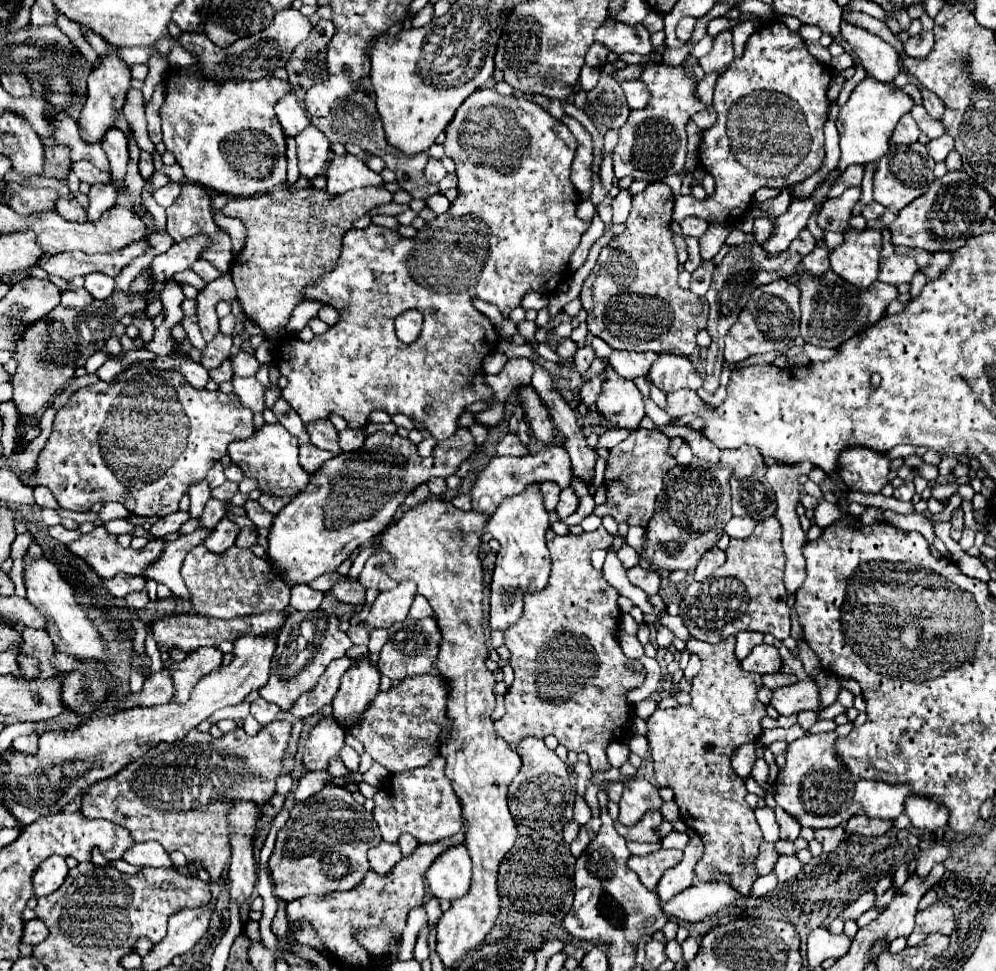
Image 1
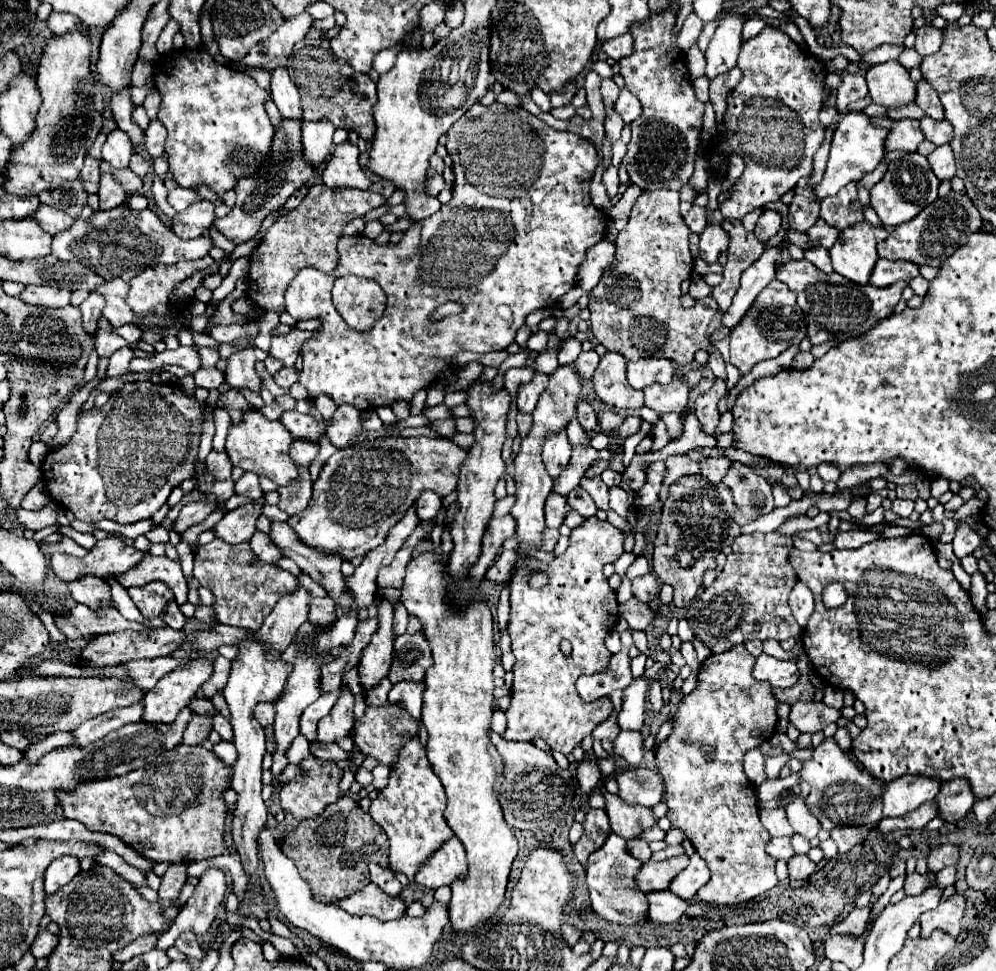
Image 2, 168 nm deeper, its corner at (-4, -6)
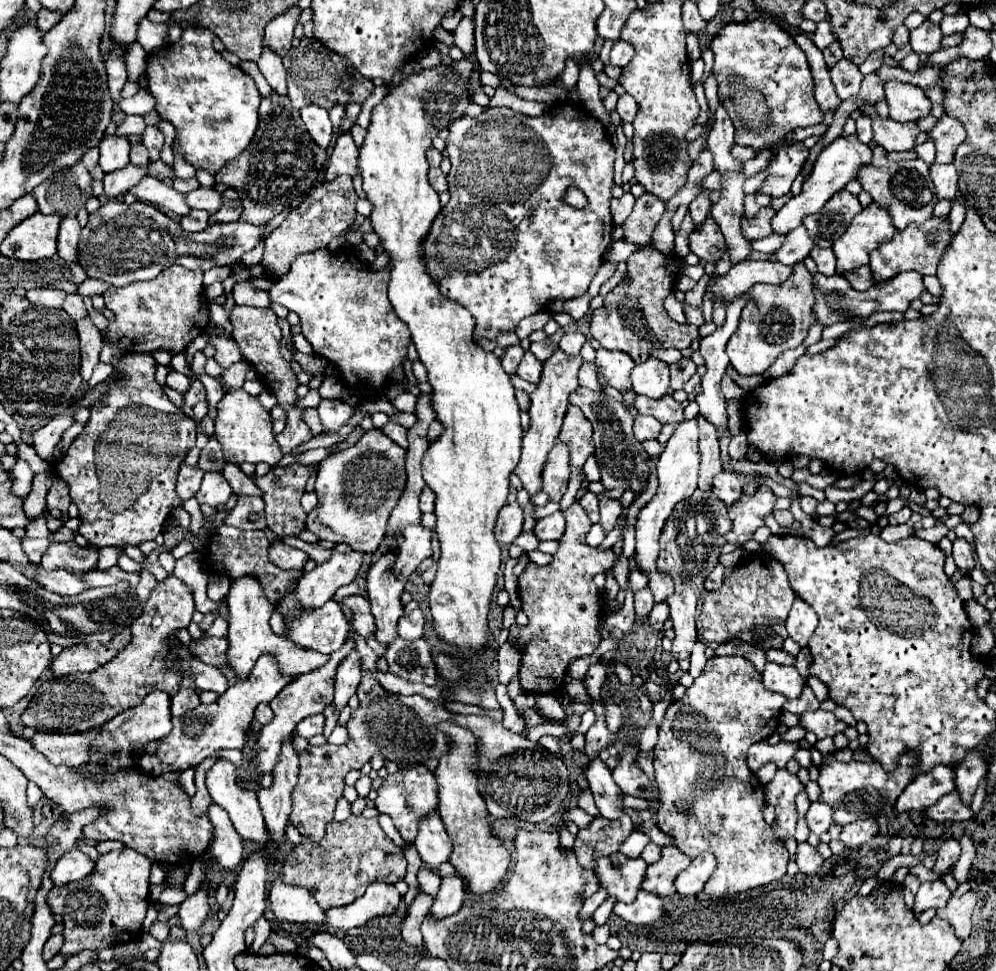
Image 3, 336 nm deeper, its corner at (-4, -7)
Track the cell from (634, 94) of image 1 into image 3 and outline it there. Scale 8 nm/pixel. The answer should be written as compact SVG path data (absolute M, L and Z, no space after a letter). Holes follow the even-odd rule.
M622 94L618 104L616 104L616 112L620 114L620 118L624 122L632 122L636 112L638 112L638 104L636 104L636 100L630 94Z

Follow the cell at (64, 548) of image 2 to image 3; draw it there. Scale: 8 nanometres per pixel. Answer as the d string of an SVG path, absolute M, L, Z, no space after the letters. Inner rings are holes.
M22 538L22 548L30 560L30 564L40 564L44 550L48 548L50 541L48 538Z

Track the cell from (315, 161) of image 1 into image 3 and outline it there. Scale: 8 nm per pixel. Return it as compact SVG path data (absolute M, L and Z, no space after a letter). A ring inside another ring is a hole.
M310 104L310 106L302 108L300 114L302 114L302 120L304 120L310 136L314 138L314 142L322 148L328 148L328 144L332 140L332 122L328 118L328 110L324 110L316 104Z

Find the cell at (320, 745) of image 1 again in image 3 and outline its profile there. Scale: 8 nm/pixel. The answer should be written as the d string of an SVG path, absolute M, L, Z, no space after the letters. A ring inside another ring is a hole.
M354 648L338 666L336 670L336 690L334 690L334 706L340 712L352 694L356 694L356 688L360 684L360 652Z

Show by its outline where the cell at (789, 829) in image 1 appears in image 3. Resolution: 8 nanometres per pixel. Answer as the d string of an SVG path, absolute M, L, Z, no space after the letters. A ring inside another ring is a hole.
M812 802L810 810L806 812L806 822L808 822L810 832L814 832L814 834L828 832L828 828L834 824L832 814L834 814L834 810L832 810L830 804L826 804L826 802Z

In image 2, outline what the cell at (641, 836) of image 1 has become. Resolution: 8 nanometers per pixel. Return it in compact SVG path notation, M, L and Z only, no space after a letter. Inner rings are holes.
M602 789L602 795L606 797L606 813L610 817L610 827L616 835L624 837L626 841L642 837L642 833L658 823L652 809L640 807L640 805L624 805L624 801L618 795L610 795L606 789Z

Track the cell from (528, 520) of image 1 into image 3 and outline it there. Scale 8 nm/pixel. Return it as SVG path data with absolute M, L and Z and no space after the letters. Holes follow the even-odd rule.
M556 350L542 366L542 378L536 386L536 390L530 394L530 430L522 438L522 456L514 470L514 474L522 480L522 486L528 490L530 496L540 492L540 474L546 462L548 452L556 444L556 434L560 434L560 422L564 420L566 408L568 408L568 396L578 388L578 370L582 366L582 356L568 356L562 350Z

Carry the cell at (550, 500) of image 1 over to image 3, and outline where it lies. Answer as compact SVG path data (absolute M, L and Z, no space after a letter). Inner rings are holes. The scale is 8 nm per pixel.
M554 512L536 522L534 534L538 540L560 540L564 536L564 516L562 512Z

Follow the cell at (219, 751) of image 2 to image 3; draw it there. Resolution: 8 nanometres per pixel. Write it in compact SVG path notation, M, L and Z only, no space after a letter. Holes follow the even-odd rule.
M190 768L182 772L179 776L179 783L184 792L186 792L190 797L193 797L196 792L195 784L193 784L192 775L194 774L194 768Z

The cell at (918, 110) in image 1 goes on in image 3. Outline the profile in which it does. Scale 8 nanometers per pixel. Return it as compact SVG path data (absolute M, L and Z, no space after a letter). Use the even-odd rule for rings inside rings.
M944 114L938 120L938 124L928 132L928 136L936 144L934 164L950 164L950 162L954 162L956 148L966 140L966 130L960 120Z

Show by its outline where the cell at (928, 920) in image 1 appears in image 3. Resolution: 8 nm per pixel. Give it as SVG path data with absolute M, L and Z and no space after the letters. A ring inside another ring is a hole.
M970 890L970 892L966 892L960 898L952 896L948 900L948 904L938 910L938 916L940 918L946 918L956 928L956 936L960 940L964 940L964 938L970 936L970 930L972 930L970 916L972 916L974 904L976 904L976 894Z

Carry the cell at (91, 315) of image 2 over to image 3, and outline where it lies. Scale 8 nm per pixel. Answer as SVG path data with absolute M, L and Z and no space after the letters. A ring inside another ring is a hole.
M90 316L76 322L78 338L80 338L80 376L84 382L90 380L92 368L98 364L98 354L102 350L102 336L98 328L92 324Z

